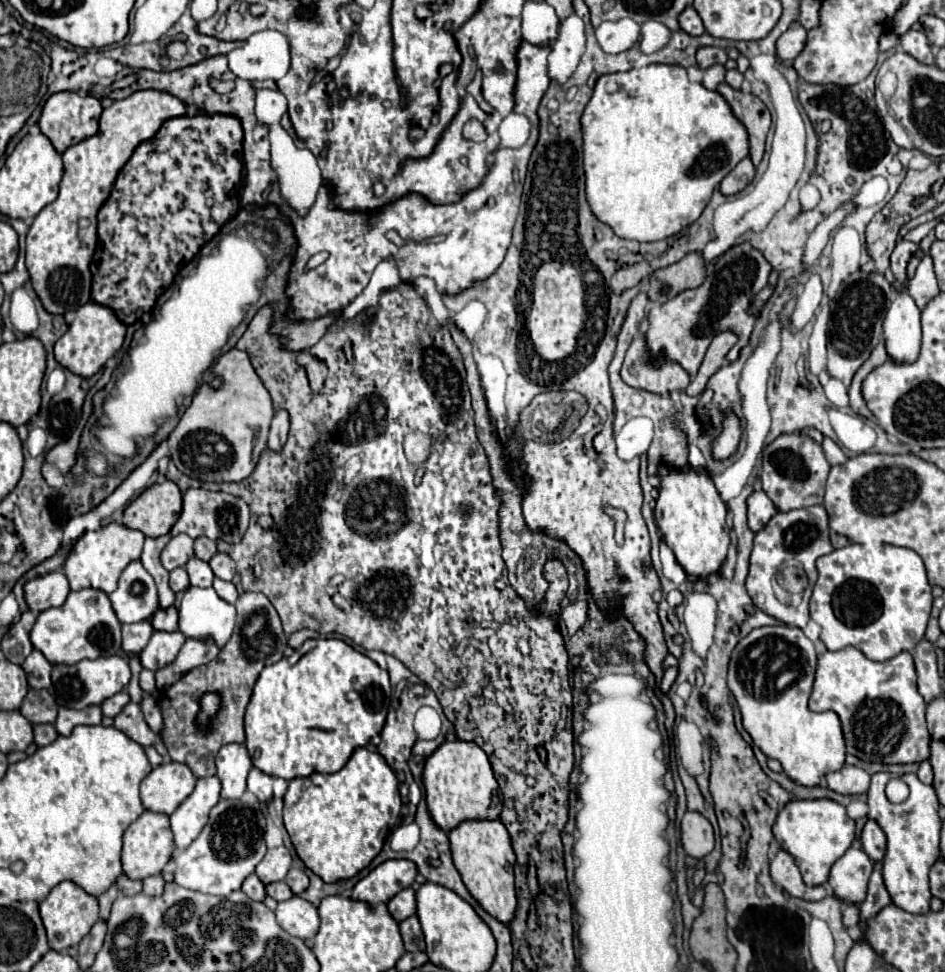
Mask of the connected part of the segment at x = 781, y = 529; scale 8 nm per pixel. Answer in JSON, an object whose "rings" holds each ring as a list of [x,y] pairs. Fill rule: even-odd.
{"rings":[[[814,505],[808,509],[794,509],[788,513],[776,513],[770,519],[770,523],[754,537],[754,549],[750,555],[750,573],[746,579],[746,589],[748,589],[754,605],[786,625],[800,627],[800,629],[806,627],[806,623],[810,621],[808,601],[810,601],[812,587],[818,579],[816,559],[822,555],[828,555],[830,551],[832,551],[832,545],[830,545],[830,537],[828,537],[828,515],[826,515],[826,509],[822,505]],[[792,559],[798,561],[808,575],[808,587],[804,591],[804,599],[796,607],[780,603],[772,591],[772,577],[776,575],[778,567],[786,561],[792,561]]]}

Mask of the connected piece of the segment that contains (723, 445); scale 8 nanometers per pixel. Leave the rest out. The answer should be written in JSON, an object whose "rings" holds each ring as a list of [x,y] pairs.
{"rings":[[[728,413],[724,419],[724,431],[714,441],[714,457],[716,459],[728,459],[736,451],[736,447],[740,443],[740,435],[742,433],[740,433],[738,417],[734,413]]]}

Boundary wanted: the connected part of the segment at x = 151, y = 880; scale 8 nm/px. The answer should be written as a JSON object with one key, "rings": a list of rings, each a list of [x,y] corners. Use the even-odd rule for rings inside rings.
{"rings":[[[155,875],[143,880],[143,892],[149,896],[158,896],[163,893],[165,881],[161,875]]]}

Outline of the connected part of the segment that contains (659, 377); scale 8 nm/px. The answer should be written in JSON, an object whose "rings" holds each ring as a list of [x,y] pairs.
{"rings":[[[642,333],[634,337],[626,353],[626,359],[622,365],[622,379],[630,387],[644,389],[656,395],[684,391],[690,383],[690,375],[680,365],[664,361],[660,367],[656,367],[650,363]]]}

